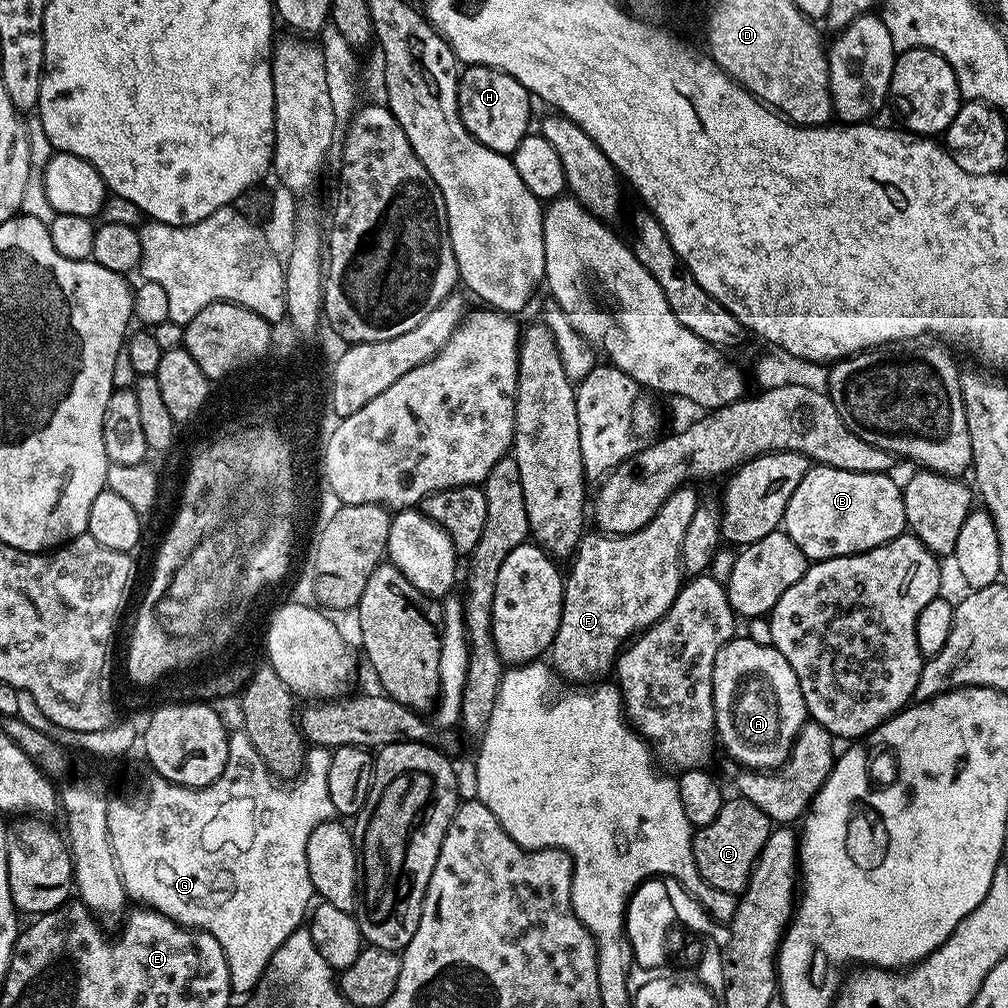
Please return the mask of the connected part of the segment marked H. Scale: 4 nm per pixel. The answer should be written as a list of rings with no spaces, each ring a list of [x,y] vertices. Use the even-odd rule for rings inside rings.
[[[477,64],[465,67],[460,72],[458,102],[466,130],[470,130],[470,134],[478,138],[482,146],[490,146],[490,150],[511,154],[516,151],[522,138],[529,135],[528,119],[532,116],[533,104],[530,94],[514,77],[499,68]]]

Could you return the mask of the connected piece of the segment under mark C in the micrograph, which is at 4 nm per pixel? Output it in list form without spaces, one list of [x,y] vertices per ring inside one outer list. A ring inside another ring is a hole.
[[[743,798],[725,799],[722,810],[718,810],[718,818],[704,828],[696,828],[692,833],[692,849],[694,850],[694,866],[698,866],[698,874],[710,886],[723,892],[743,892],[748,885],[750,874],[758,862],[758,854],[762,854],[762,846],[766,846],[766,838],[770,838],[774,822],[754,802]]]

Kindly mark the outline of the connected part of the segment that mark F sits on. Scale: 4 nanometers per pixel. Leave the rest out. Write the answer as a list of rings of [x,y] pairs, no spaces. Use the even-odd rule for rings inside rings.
[[[685,486],[679,488],[674,494],[670,494],[670,498],[666,498],[666,502],[662,502],[662,506],[658,510],[658,514],[654,514],[654,518],[650,518],[650,522],[646,522],[646,526],[642,526],[638,530],[634,530],[626,534],[625,536],[610,536],[599,530],[589,531],[587,534],[581,536],[579,544],[576,545],[576,551],[574,555],[571,557],[570,563],[572,565],[569,566],[568,572],[566,568],[566,575],[564,576],[564,605],[562,606],[562,622],[558,626],[558,634],[554,638],[554,642],[552,643],[552,647],[550,649],[550,657],[552,656],[552,660],[550,659],[551,667],[554,669],[555,675],[557,677],[565,676],[568,680],[592,680],[595,681],[597,678],[595,676],[600,676],[603,672],[611,673],[613,671],[614,665],[616,663],[616,657],[620,655],[622,649],[627,645],[628,641],[633,639],[637,634],[644,631],[645,628],[650,627],[654,622],[658,622],[664,615],[666,614],[666,610],[670,610],[670,606],[674,602],[674,598],[680,593],[680,586],[682,583],[682,569],[680,567],[680,551],[682,550],[682,537],[686,535],[686,530],[690,526],[690,518],[694,518],[694,510],[696,509],[696,505],[698,503],[698,495],[696,496],[696,492],[692,489],[692,486]]]

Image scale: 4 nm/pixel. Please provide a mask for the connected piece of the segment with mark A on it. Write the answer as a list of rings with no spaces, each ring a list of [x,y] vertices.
[[[734,638],[714,658],[712,685],[716,735],[722,748],[748,770],[775,770],[783,766],[792,752],[792,743],[809,719],[790,662],[772,645]]]

